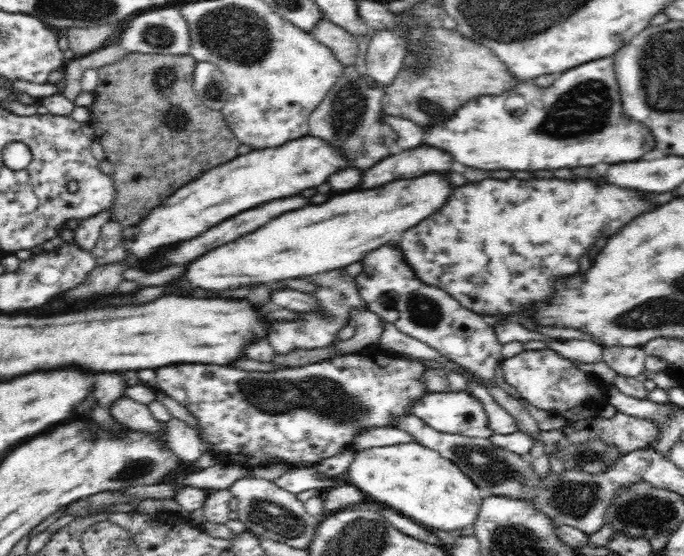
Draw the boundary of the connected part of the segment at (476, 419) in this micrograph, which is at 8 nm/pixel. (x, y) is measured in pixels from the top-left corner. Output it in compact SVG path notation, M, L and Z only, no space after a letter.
M468 389L456 392L434 392L424 394L412 402L410 414L421 419L431 428L444 433L460 434L474 439L490 439L495 433L490 429L487 413L480 399Z

